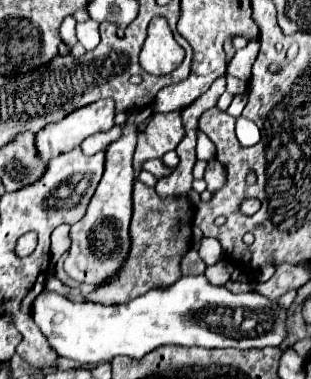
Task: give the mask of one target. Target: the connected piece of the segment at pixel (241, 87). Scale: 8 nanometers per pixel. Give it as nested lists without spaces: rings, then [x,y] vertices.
[[[226,75],[226,91],[232,95],[239,95],[245,93],[247,90],[247,82],[242,81],[236,77]]]

